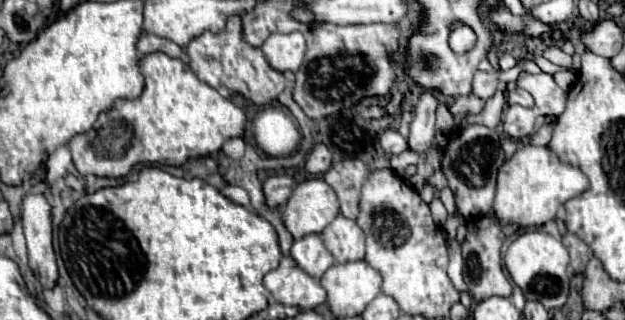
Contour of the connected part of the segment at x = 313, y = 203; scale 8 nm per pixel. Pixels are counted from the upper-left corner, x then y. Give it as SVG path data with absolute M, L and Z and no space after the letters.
M309 178L293 190L285 204L283 222L287 230L301 238L311 232L323 232L323 228L341 214L341 202L323 178Z

